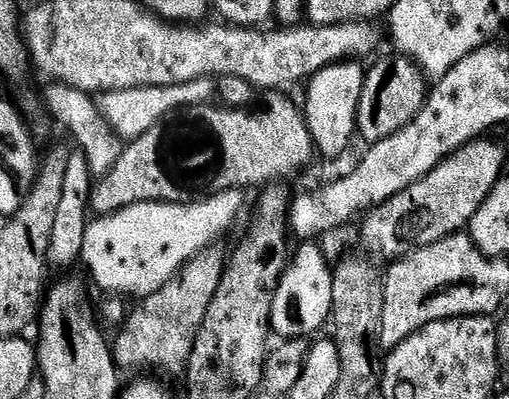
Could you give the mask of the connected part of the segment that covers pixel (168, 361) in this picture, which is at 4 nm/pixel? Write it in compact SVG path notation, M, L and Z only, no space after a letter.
M211 245L182 267L177 276L150 295L143 296L123 320L115 341L112 341L114 362L123 372L132 369L150 369L168 375L187 370L196 333L203 325L216 289L222 280L228 262L225 250Z

